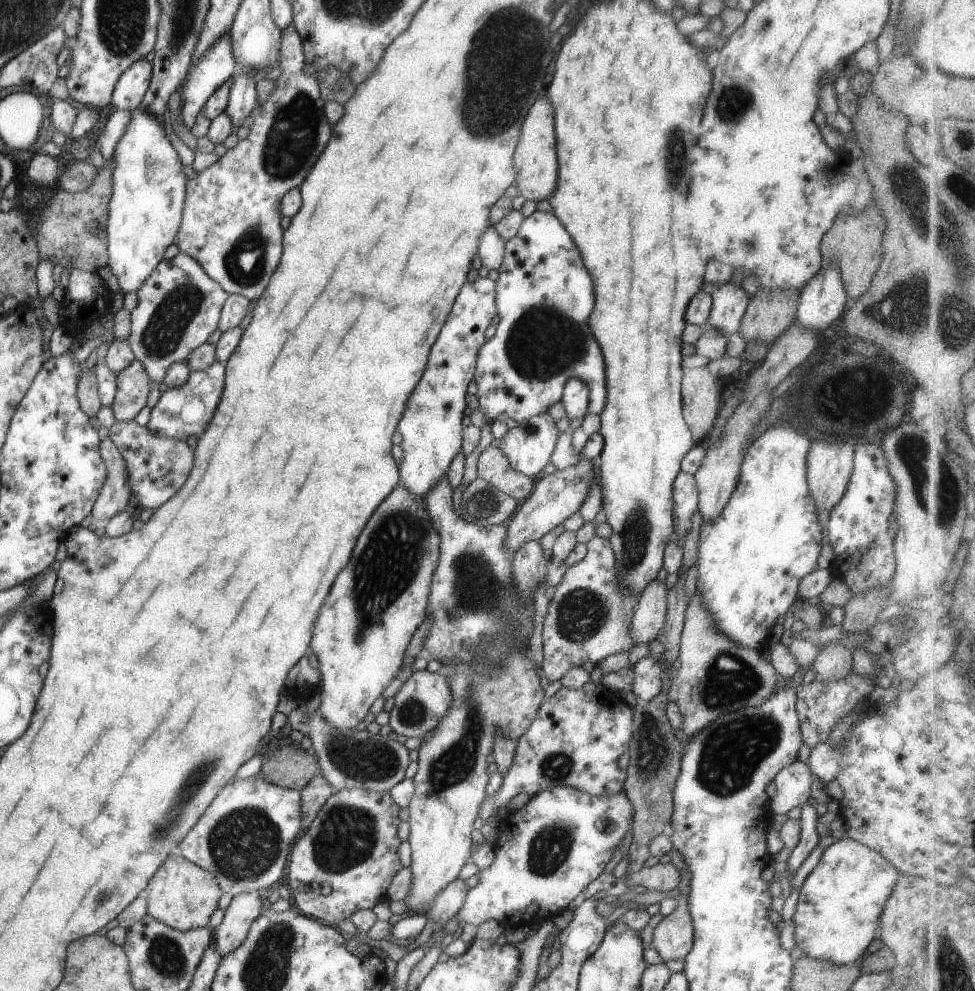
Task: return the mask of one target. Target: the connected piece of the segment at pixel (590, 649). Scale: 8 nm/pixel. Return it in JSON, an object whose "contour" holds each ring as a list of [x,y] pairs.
{"contour":[[[597,536],[586,542],[584,558],[581,558],[573,566],[565,568],[561,581],[555,586],[555,592],[548,602],[541,630],[540,675],[545,677],[549,683],[560,679],[572,667],[580,667],[584,662],[597,665],[603,658],[611,654],[627,652],[633,646],[629,635],[629,626],[640,594],[629,594],[623,586],[619,586],[619,582],[615,578],[617,571],[609,541]]]}

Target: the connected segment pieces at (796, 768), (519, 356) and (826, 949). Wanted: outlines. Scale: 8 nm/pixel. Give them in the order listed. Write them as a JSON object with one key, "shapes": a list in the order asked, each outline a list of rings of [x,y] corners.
{"shapes":[[[[795,759],[779,770],[772,781],[776,789],[775,795],[769,801],[771,815],[785,814],[791,808],[800,807],[810,800],[811,772],[806,762]]],[[[533,211],[532,214],[523,218],[519,225],[519,230],[513,235],[511,240],[507,240],[503,245],[503,260],[498,268],[498,278],[495,281],[495,306],[496,314],[499,317],[495,333],[489,340],[479,348],[475,357],[473,380],[476,382],[475,398],[477,398],[478,409],[483,412],[485,418],[490,421],[507,421],[508,423],[522,423],[526,418],[531,418],[536,414],[545,412],[554,401],[560,400],[564,384],[567,380],[579,380],[587,384],[589,404],[587,404],[587,414],[600,414],[603,410],[606,397],[605,388],[605,365],[601,350],[591,330],[587,324],[587,316],[591,313],[594,304],[593,283],[581,256],[569,233],[565,227],[557,220],[552,212]]],[[[849,838],[825,847],[817,865],[809,872],[799,889],[793,912],[795,944],[807,958],[829,960],[833,964],[853,964],[871,940],[877,936],[878,920],[899,872],[875,850]]]]}

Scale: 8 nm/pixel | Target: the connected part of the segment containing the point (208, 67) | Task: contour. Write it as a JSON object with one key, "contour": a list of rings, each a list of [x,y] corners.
{"contour":[[[229,33],[217,38],[193,64],[181,86],[181,122],[191,128],[205,101],[238,69],[231,54]]]}

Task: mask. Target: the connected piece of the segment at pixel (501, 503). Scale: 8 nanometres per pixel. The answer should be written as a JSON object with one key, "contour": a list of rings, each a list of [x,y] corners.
{"contour":[[[475,478],[459,496],[459,516],[480,526],[501,524],[513,514],[518,505],[514,498],[503,494],[488,482]]]}

